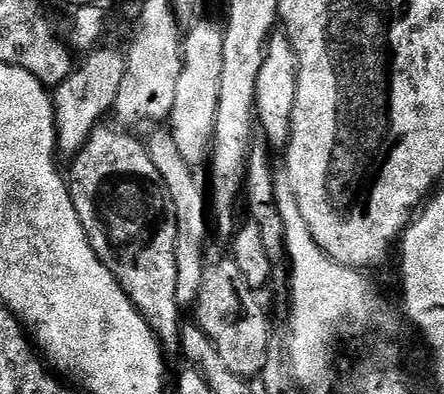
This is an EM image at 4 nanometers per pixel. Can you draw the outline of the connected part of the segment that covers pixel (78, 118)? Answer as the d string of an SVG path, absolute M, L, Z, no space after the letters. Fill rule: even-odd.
M97 47L88 52L81 62L69 74L67 79L53 91L53 112L56 123L58 156L66 161L72 160L89 141L90 135L98 125L112 112L119 86L125 70L124 54L115 49Z

